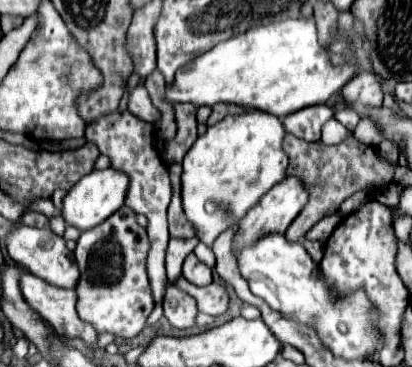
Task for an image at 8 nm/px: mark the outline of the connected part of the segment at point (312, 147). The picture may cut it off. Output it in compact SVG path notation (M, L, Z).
M285 134L283 150L289 156L289 166L285 170L285 176L299 178L305 190L309 192L309 202L299 212L299 216L291 222L291 226L285 230L285 238L289 242L301 240L321 218L335 214L341 202L347 200L351 194L369 186L381 188L381 186L391 184L393 172L395 172L395 166L381 160L375 148L361 144L353 136L349 136L337 146L325 146L321 142L305 142L305 140L293 138L291 134Z

